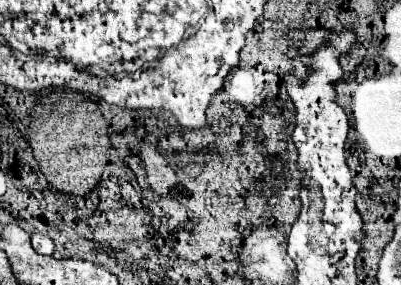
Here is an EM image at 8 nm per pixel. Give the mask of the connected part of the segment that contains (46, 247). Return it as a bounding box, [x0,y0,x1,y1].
[31,234,55,256]

